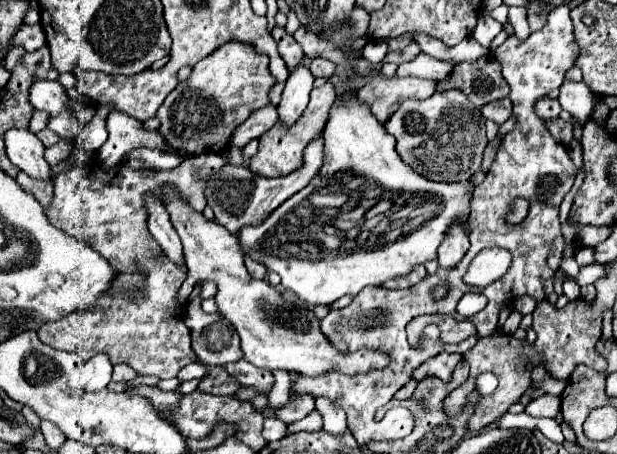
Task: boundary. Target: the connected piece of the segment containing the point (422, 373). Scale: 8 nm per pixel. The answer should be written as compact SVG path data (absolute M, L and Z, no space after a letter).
M442 352L442 354L438 354L438 356L430 358L428 362L424 362L420 368L416 368L416 370L412 372L412 378L414 378L414 380L422 380L422 378L434 374L434 376L438 376L440 380L450 380L450 374L452 374L452 370L456 368L456 364L458 364L460 360L462 360L460 354L446 354L446 352Z

